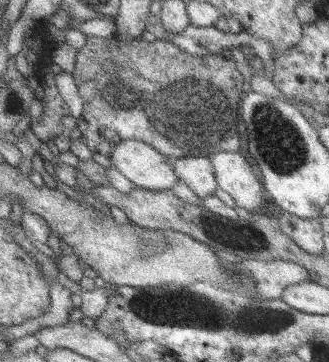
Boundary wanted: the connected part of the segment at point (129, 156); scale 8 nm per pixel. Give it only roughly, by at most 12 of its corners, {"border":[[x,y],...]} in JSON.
{"border":[[138,140],[118,141],[111,167],[137,188],[177,184],[165,157]]}

